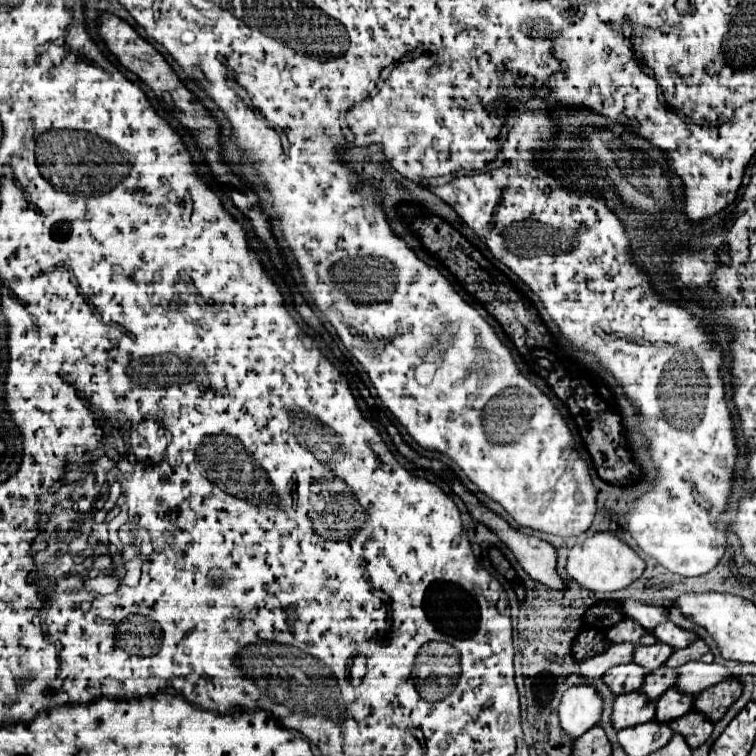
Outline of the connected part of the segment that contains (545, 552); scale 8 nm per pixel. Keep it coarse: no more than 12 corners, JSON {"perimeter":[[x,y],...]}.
{"perimeter":[[465,489],[473,519],[513,551],[531,579],[565,589],[551,543],[515,531]]}

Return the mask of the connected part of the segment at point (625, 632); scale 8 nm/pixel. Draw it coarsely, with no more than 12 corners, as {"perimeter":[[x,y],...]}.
{"perimeter":[[633,619],[607,633],[613,643],[653,645],[657,639]]}

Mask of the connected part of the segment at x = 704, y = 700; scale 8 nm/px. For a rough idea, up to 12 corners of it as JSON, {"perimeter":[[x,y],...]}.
{"perimeter":[[739,679],[695,697],[695,709],[719,721],[743,693]]}

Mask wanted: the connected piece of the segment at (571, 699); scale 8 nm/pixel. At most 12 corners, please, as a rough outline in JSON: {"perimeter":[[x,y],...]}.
{"perimeter":[[591,685],[563,693],[559,719],[565,733],[581,737],[603,713]]}

